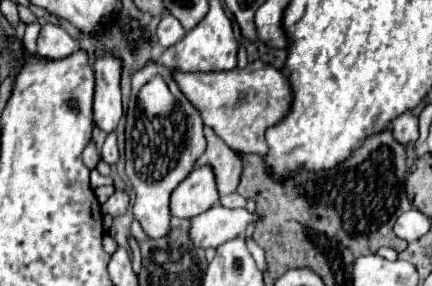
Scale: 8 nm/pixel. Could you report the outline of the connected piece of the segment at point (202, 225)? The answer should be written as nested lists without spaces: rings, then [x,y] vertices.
[[[213,205],[189,221],[189,239],[201,249],[219,247],[221,243],[241,235],[253,219],[259,219],[259,215],[251,215],[247,209],[225,209]]]

